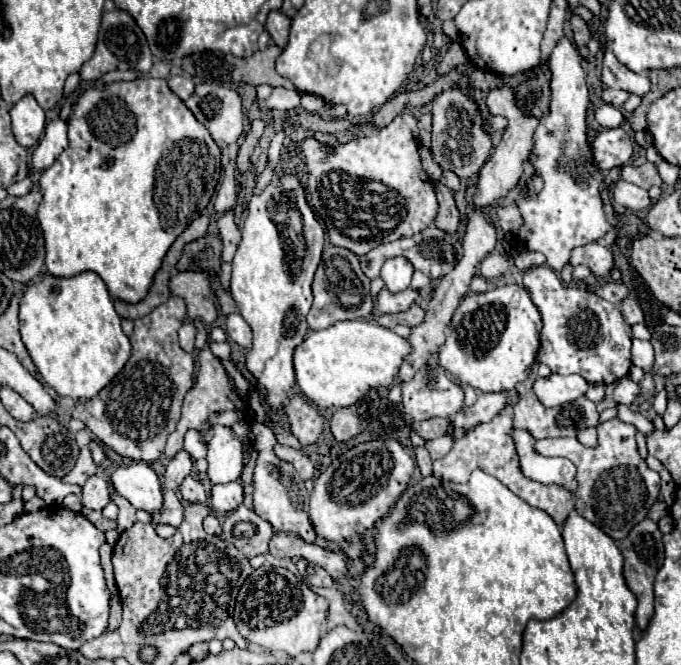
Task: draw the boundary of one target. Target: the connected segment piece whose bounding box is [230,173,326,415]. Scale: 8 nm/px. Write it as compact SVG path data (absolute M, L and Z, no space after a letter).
M278 173L278 175L280 175L278 177L280 185L268 185L262 195L254 195L250 199L250 213L242 229L242 241L232 259L232 281L230 281L230 293L232 299L236 301L236 309L252 329L252 347L246 351L246 369L264 389L262 391L264 403L274 415L282 411L284 401L290 397L290 391L296 383L292 353L296 345L302 343L308 331L306 315L312 305L310 285L326 241L326 231L316 221L310 205L306 203L306 193L296 173Z

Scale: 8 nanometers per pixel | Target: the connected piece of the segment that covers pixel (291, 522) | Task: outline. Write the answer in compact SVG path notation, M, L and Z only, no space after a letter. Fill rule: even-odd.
M254 423L252 425L252 443L258 447L258 457L256 457L256 467L254 467L254 513L258 513L262 519L272 523L276 531L284 533L296 533L308 543L322 543L318 535L314 533L310 519L308 519L308 499L310 493L304 487L304 481L300 479L298 471L286 461L276 459L274 455L274 445L276 435L264 425L264 423Z

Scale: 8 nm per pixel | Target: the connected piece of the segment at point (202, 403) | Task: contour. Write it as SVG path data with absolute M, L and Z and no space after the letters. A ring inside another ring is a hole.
M204 347L198 355L198 373L196 373L196 381L194 381L194 387L186 393L184 397L184 405L182 405L182 417L178 421L178 427L176 431L168 437L168 443L166 443L166 449L164 449L164 455L166 459L172 459L180 449L182 449L182 439L184 439L184 433L186 429L192 429L192 427L198 427L198 429L204 429L204 441L210 441L212 437L212 429L204 425L204 421L212 415L212 413L220 413L220 411L230 411L230 409L238 409L242 411L244 419L250 421L252 419L252 413L246 409L244 405L244 397L236 391L236 387L230 383L222 363L218 357L212 355L212 351L208 347Z

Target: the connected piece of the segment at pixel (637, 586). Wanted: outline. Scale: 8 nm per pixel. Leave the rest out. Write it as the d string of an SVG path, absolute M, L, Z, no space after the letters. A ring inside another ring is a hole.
M642 519L642 523L634 525L630 535L626 535L626 539L618 541L618 547L624 555L624 579L630 587L630 591L636 595L638 599L638 609L636 609L636 625L640 629L646 629L652 613L654 613L654 577L656 571L662 565L664 559L664 545L662 545L662 533L658 529L658 525L652 519Z

